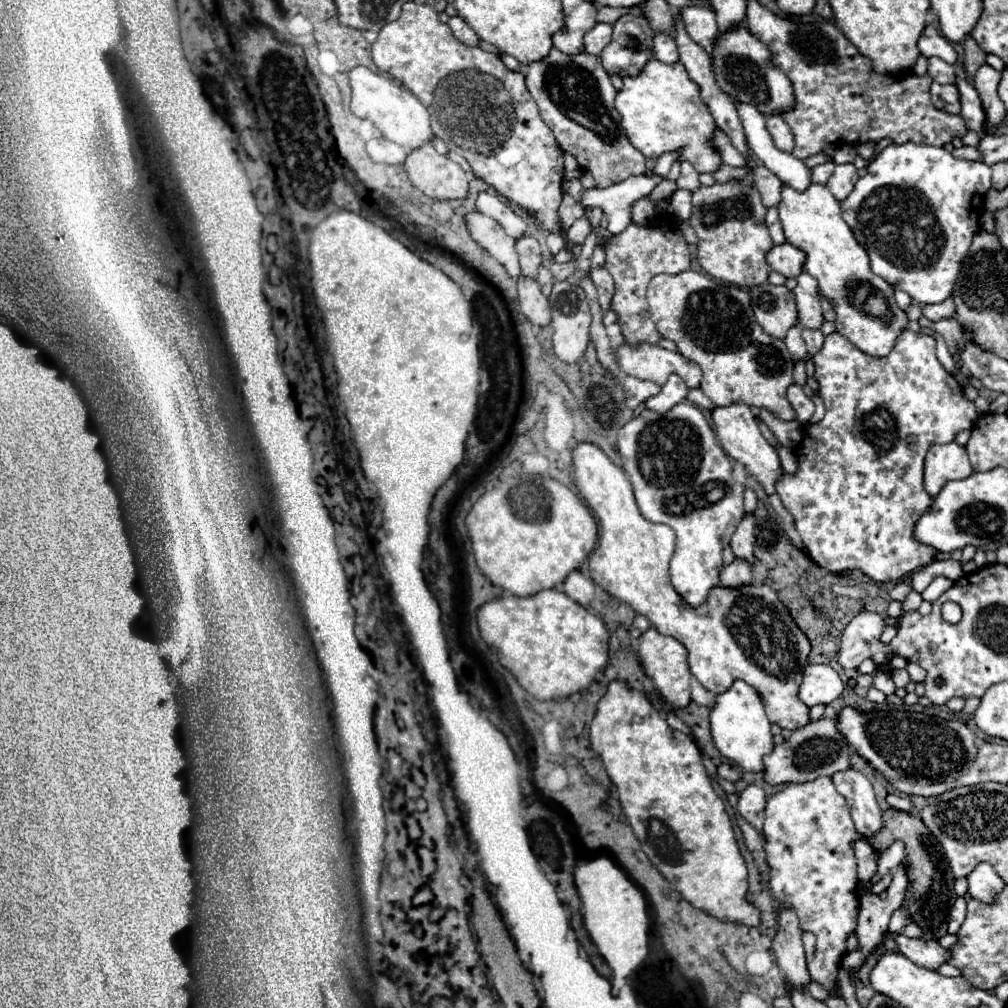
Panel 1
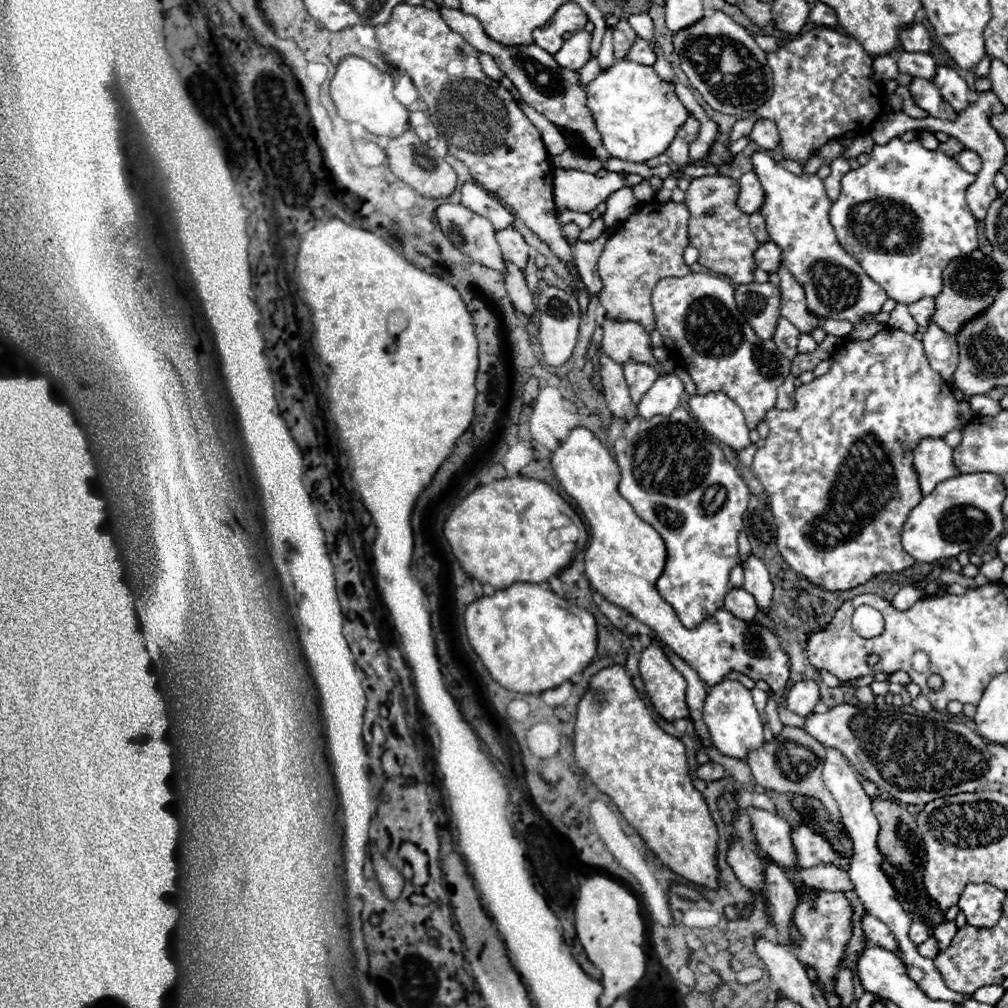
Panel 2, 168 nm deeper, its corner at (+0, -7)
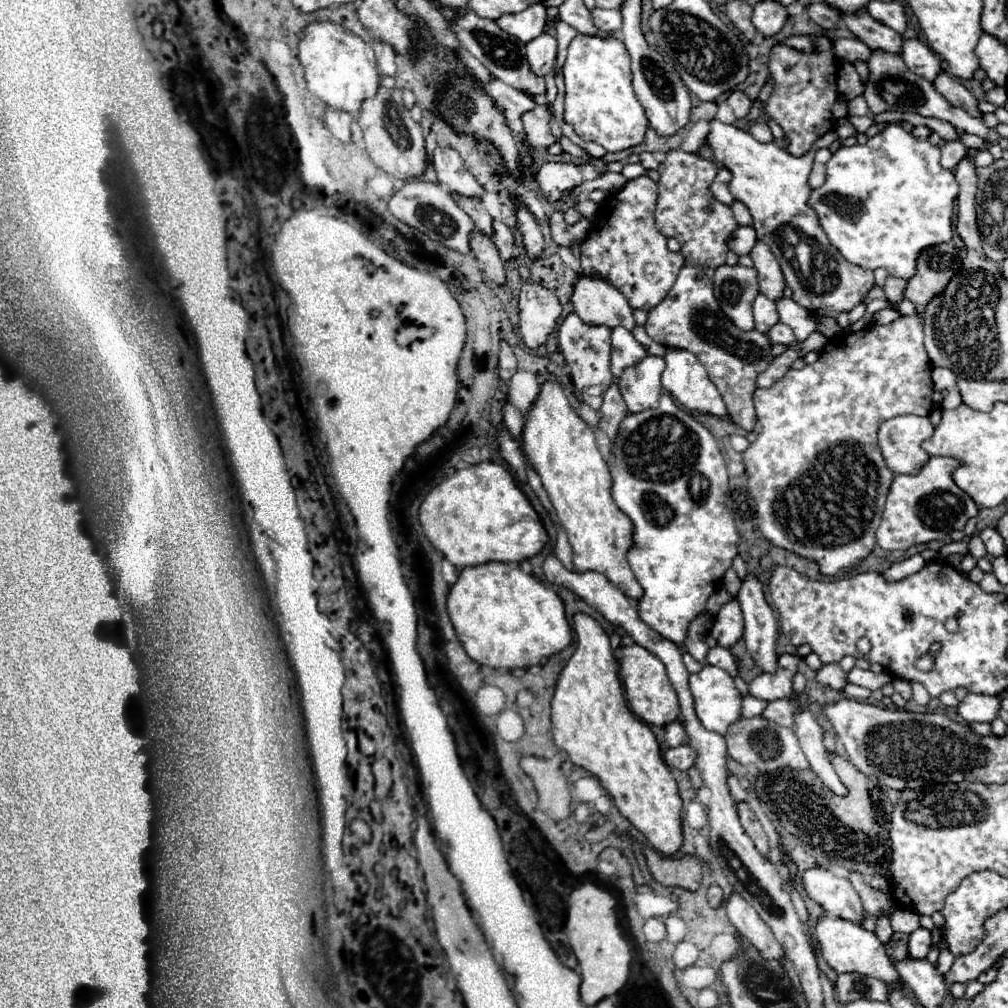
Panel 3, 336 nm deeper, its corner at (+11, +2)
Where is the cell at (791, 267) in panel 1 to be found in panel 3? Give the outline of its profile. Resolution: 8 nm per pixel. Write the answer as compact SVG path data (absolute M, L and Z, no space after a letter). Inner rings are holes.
M741 226L729 238L729 250L735 252L737 256L743 256L743 254L749 254L751 252L751 248L753 248L755 242L757 242L755 230L751 226Z

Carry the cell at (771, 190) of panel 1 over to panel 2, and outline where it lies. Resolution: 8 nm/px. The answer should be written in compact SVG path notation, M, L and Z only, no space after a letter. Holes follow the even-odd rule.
M746 173L740 179L740 195L738 195L738 207L744 213L756 213L764 205L764 189L756 177L756 173Z

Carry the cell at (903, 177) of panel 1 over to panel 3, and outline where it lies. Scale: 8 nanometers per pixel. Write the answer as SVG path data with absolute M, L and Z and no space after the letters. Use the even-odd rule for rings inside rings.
M889 124L865 144L839 148L831 156L827 162L827 180L823 186L813 190L809 206L817 212L829 242L847 262L869 270L885 268L891 276L909 280L915 274L915 264L921 250L941 242L951 242L951 216L957 192L959 186L953 172L941 168L939 164L939 148L927 140L911 136L899 124Z

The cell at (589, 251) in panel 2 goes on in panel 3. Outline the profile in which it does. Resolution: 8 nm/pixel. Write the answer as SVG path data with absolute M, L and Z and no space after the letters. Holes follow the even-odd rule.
M553 212L549 216L549 228L551 228L551 236L557 244L561 246L571 246L573 242L583 242L587 236L589 236L589 230L591 230L591 224L589 220L581 218L575 226L569 226L565 220L563 220L563 212Z

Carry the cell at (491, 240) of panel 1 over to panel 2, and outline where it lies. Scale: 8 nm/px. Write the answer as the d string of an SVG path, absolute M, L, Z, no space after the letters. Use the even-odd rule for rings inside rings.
M450 203L440 205L436 215L444 235L462 253L466 253L472 261L484 267L504 273L506 259L500 253L496 231L488 219L472 213L464 205L450 205Z

